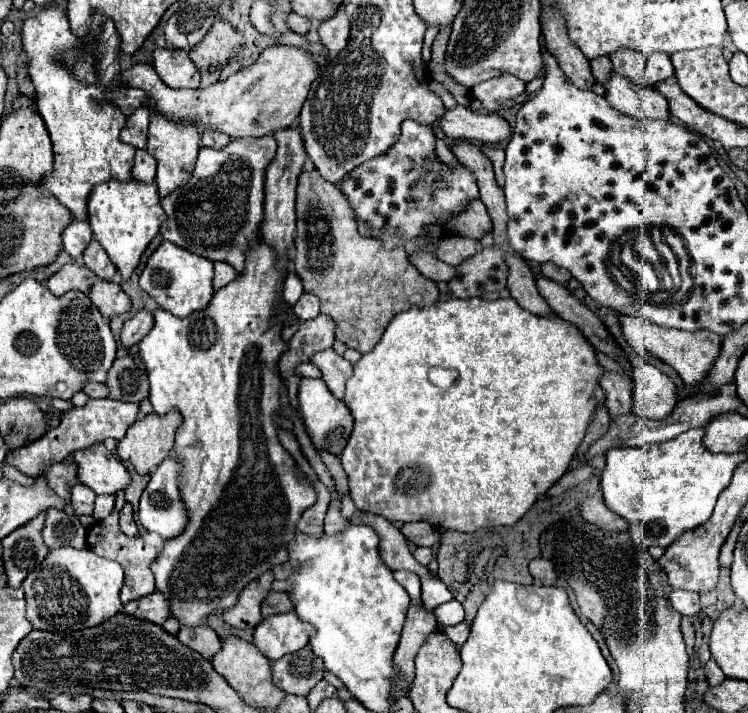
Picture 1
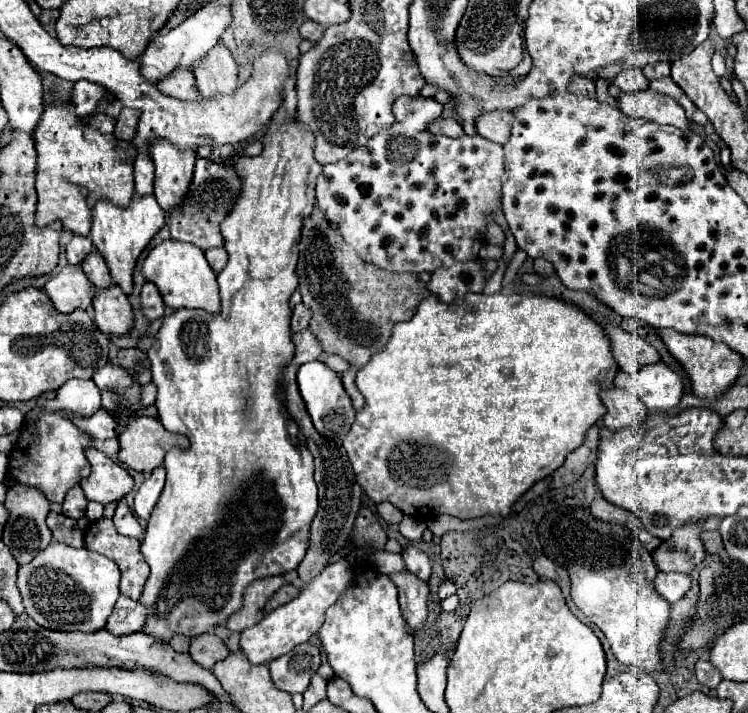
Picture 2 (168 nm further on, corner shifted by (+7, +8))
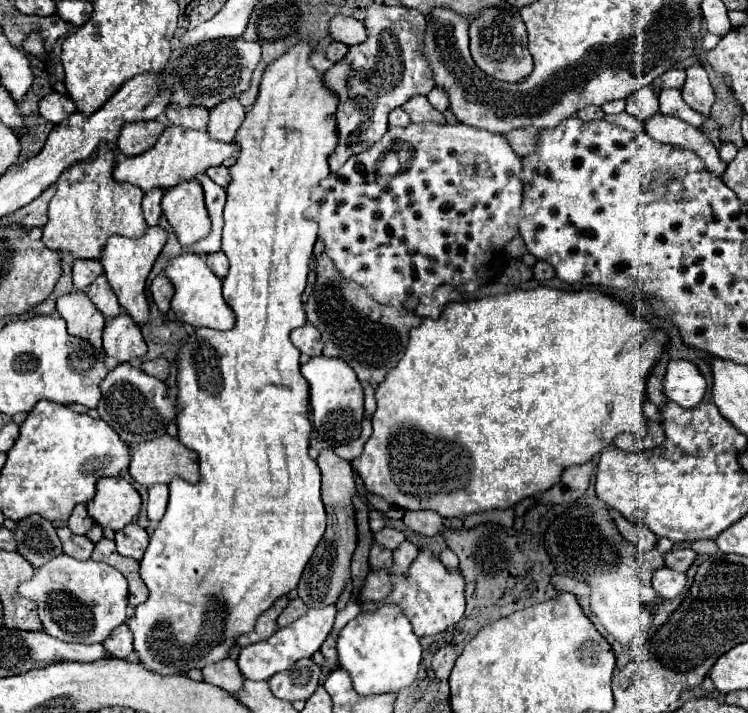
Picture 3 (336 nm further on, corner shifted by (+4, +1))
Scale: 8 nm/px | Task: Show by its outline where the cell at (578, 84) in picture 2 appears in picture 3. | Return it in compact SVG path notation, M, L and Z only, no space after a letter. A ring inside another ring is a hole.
M588 105L584 109L580 109L576 115L580 115L582 121L592 121L592 119L602 119L604 117L604 111L596 105Z

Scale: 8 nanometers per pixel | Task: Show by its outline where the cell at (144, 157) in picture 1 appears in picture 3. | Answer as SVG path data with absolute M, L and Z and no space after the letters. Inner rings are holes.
M152 189L148 193L144 193L144 199L142 199L142 211L144 211L144 219L148 225L156 225L160 215L162 215L162 209L160 209L160 199L162 199L162 189Z

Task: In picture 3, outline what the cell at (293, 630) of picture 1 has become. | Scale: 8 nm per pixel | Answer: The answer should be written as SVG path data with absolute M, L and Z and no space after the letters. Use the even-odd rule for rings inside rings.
M328 605L328 607L320 607L320 609L310 609L306 615L296 619L288 627L278 629L272 637L264 639L260 643L252 643L252 645L244 647L240 651L240 657L238 657L238 667L240 667L242 675L246 679L252 679L252 681L266 681L274 673L292 667L298 659L312 657L320 649L324 639L328 637L330 629L332 629L332 623L334 623L334 617L336 617L336 605Z

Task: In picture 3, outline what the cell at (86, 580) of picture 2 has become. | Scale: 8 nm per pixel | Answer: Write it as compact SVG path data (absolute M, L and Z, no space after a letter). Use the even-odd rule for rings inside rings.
M58 555L34 571L34 577L18 587L22 597L36 601L38 617L48 635L62 641L102 643L112 629L128 619L128 585L124 575L98 561L76 561L70 555Z

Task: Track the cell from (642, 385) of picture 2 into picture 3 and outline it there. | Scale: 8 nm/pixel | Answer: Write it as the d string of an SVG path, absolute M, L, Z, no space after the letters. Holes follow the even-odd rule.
M682 359L668 361L668 371L662 379L662 387L666 399L678 403L684 409L696 407L706 393L706 381L696 365Z

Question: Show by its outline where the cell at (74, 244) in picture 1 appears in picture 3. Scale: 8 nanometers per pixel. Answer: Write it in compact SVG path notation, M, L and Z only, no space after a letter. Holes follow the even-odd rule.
M76 259L72 269L72 279L76 291L86 291L88 285L102 273L102 265L98 259Z

